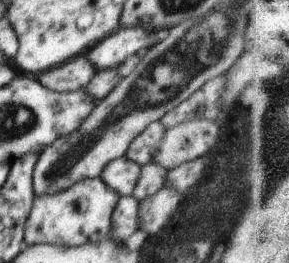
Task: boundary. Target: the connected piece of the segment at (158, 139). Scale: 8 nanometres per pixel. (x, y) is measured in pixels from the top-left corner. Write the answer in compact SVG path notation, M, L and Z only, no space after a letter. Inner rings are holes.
M161 120L150 123L143 129L143 133L131 142L126 156L140 166L151 163L155 153L159 151L165 131L166 127Z

